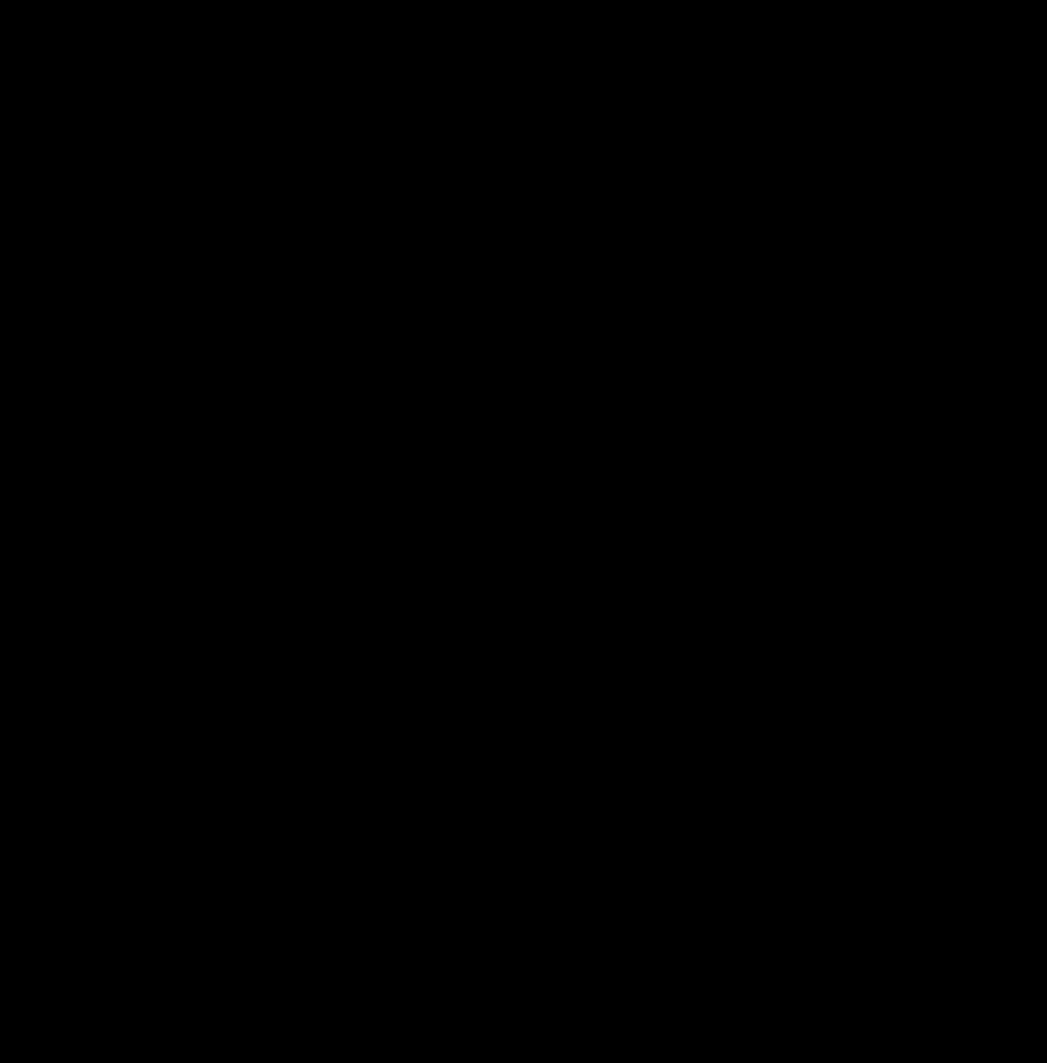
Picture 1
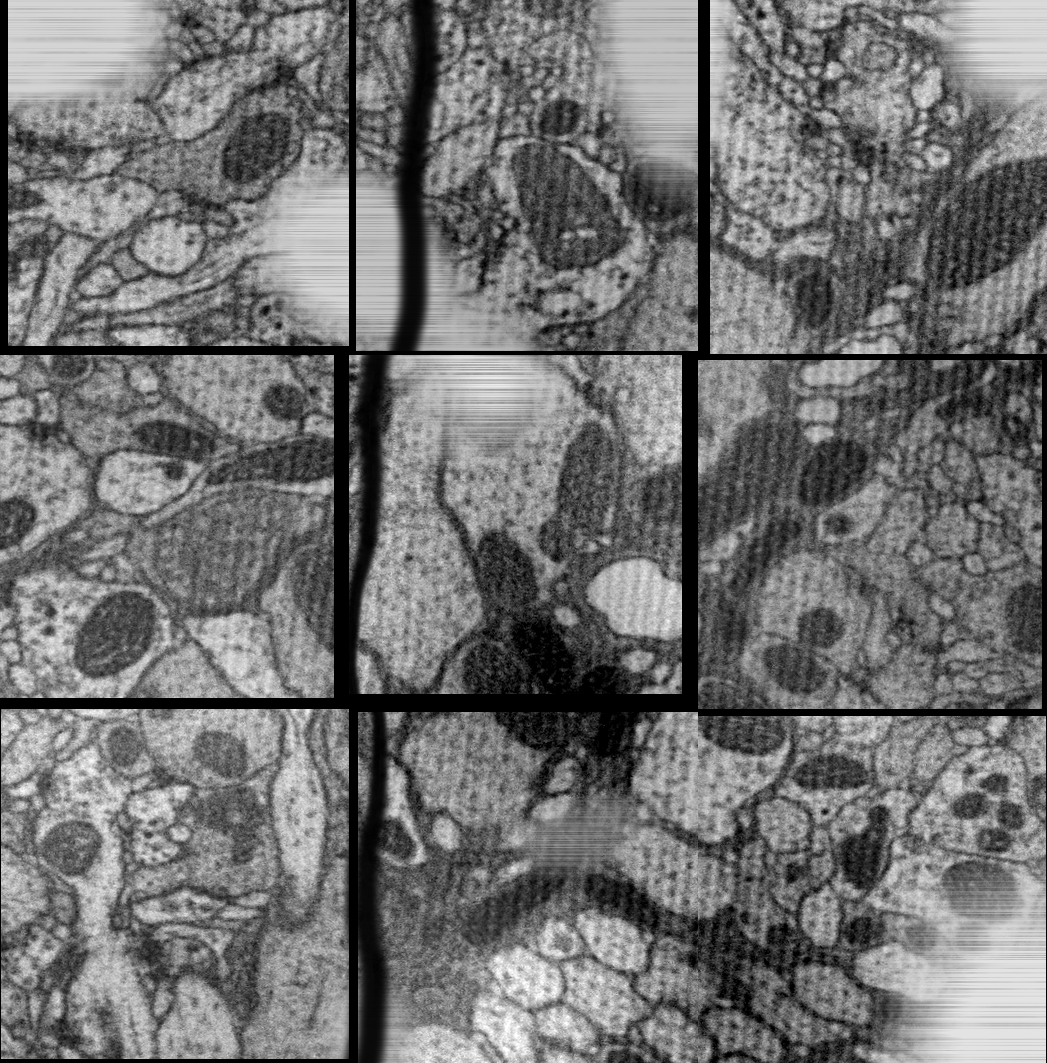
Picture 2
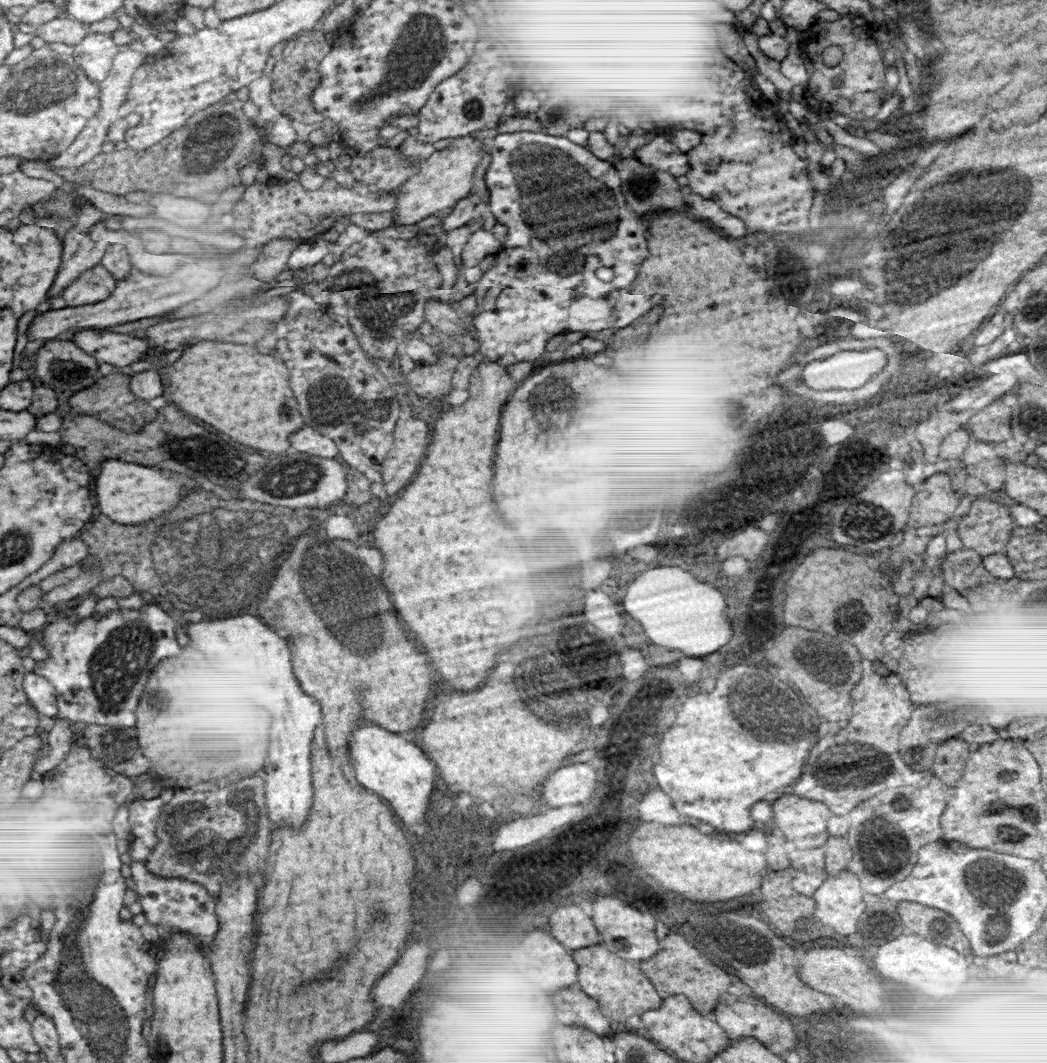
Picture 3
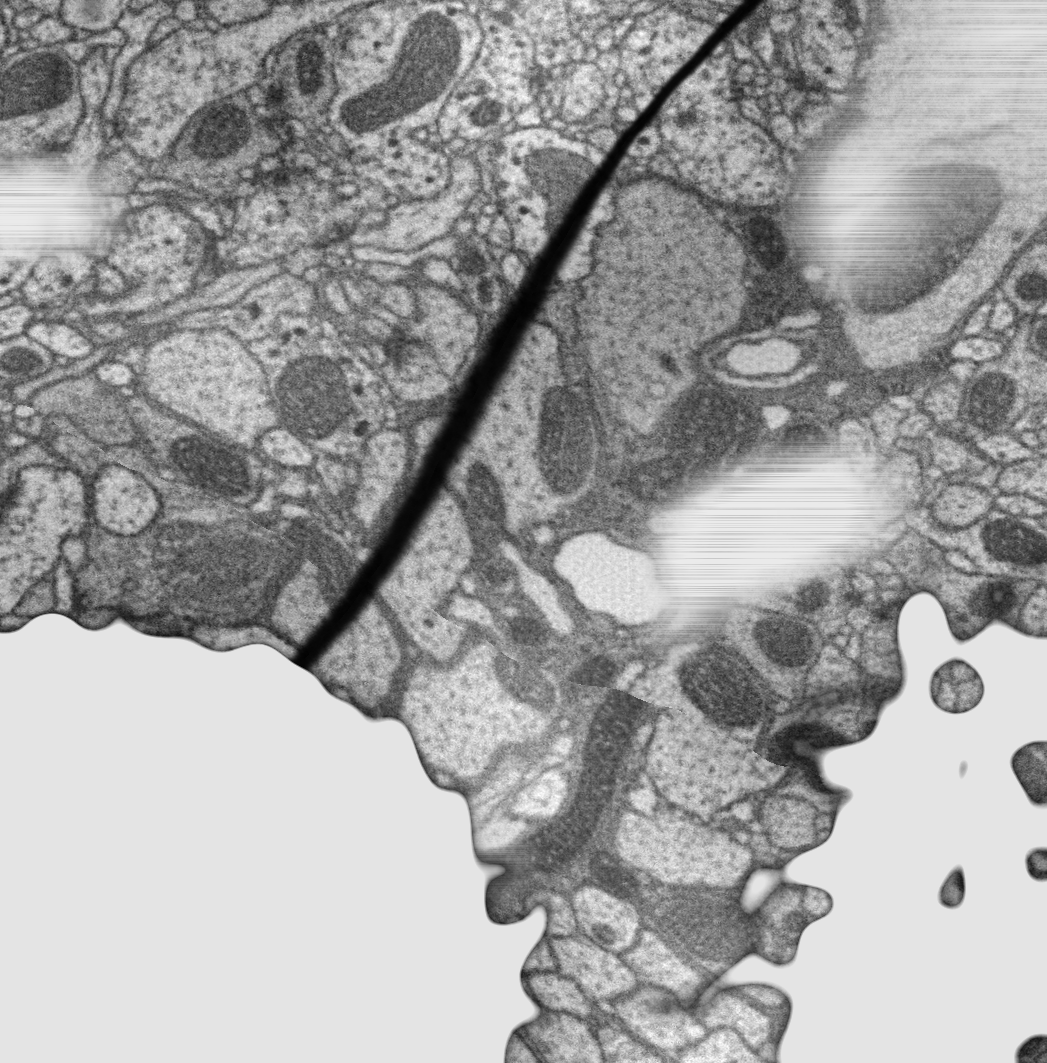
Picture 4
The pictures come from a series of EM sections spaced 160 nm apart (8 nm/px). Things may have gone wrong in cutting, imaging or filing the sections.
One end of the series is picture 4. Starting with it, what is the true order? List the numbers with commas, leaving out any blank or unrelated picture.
4, 3, 2

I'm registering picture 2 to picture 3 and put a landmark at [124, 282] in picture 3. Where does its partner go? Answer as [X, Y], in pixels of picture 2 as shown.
[132, 272]

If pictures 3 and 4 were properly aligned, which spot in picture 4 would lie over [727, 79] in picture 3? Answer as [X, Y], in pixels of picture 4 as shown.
[712, 63]

